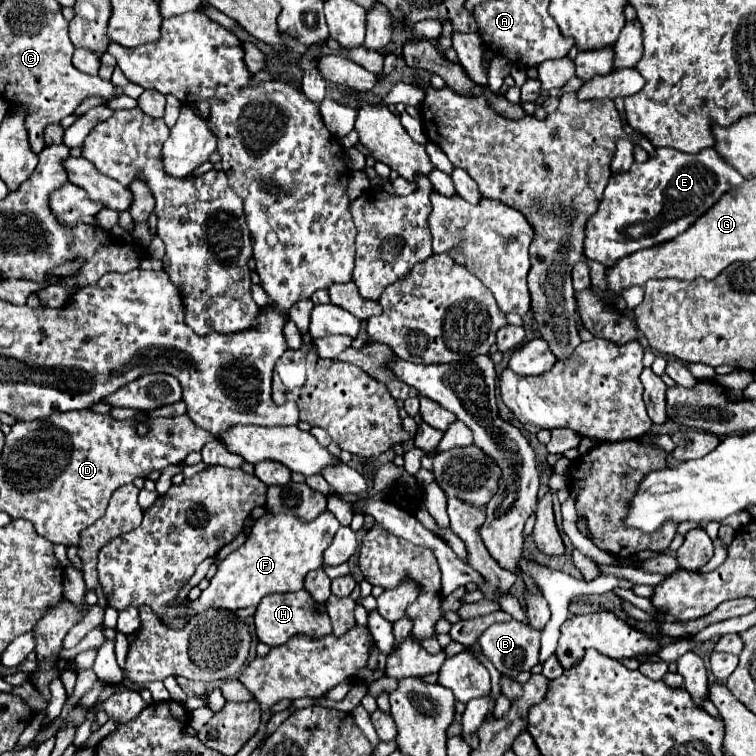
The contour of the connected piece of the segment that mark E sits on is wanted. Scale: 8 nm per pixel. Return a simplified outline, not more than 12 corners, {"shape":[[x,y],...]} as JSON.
{"shape":[[714,148],[610,178],[584,256],[672,240],[744,178]]}

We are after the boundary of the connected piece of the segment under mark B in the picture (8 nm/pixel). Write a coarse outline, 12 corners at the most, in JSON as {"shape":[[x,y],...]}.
{"shape":[[524,622],[492,624],[480,652],[500,674],[538,664],[540,634]]}

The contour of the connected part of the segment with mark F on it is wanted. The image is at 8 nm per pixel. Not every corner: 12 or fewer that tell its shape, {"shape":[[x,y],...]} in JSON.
{"shape":[[264,514],[190,602],[258,606],[302,590],[338,520]]}

